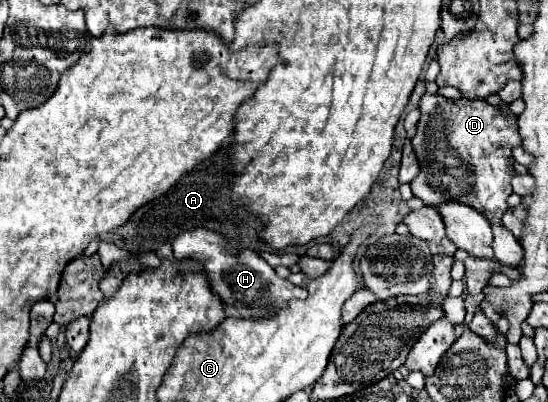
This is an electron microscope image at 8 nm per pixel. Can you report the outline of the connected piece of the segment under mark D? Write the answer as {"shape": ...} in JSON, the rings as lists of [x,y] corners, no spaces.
{"shape":[[[425,92],[421,102],[419,102],[419,110],[421,110],[421,118],[417,122],[417,134],[413,136],[413,150],[419,158],[421,170],[419,176],[415,176],[415,180],[411,182],[411,190],[417,198],[421,198],[427,206],[439,206],[443,202],[461,202],[467,206],[477,208],[479,212],[483,212],[491,226],[493,226],[493,250],[495,250],[495,258],[501,264],[509,264],[509,266],[519,266],[523,262],[523,246],[519,244],[519,238],[515,238],[503,224],[501,218],[507,212],[507,198],[511,196],[513,188],[511,188],[511,180],[513,180],[513,164],[511,164],[511,152],[515,146],[521,146],[521,136],[517,130],[517,114],[511,112],[509,104],[503,102],[499,106],[491,106],[485,100],[469,100],[469,98],[459,98],[459,100],[451,100],[445,98],[441,94],[429,94]]]}

